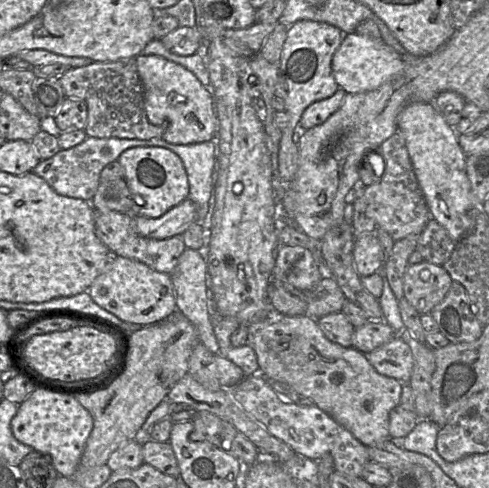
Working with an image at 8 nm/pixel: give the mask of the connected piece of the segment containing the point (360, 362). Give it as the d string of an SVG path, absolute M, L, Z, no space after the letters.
M308 315L277 316L259 326L250 326L248 343L253 347L260 374L267 380L290 385L301 398L311 399L317 407L328 413L366 447L387 441L389 413L399 405L403 383L379 374L369 363L366 355L354 347L343 347L328 340L315 318Z

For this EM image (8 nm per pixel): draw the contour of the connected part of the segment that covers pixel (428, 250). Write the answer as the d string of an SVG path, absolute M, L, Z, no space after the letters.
M432 218L418 240L417 250L424 260L443 265L450 258L455 245L456 242L449 236L448 231Z

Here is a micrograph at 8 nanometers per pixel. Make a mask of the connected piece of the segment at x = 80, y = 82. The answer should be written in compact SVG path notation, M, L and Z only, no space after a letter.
M135 58L114 62L92 62L79 68L71 68L59 78L66 97L85 101L88 117L85 133L95 138L120 138L149 140L162 138L168 120L161 126L151 124L144 108L144 88L140 80Z

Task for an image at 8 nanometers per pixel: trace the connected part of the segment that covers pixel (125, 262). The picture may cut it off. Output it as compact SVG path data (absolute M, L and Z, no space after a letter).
M111 255L105 269L88 289L93 301L120 320L149 326L160 322L177 310L176 293L171 275L153 270L146 264Z

